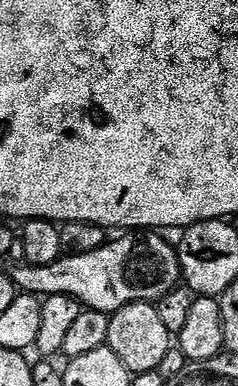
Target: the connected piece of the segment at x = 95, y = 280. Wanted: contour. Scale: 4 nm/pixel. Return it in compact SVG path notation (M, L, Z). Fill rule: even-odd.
M127 233L124 239L113 238L107 241L103 247L94 249L91 253L80 255L64 254L55 263L44 267L28 266L26 294L46 297L48 295L64 295L76 301L84 308L93 311L106 311L114 313L125 305L134 303L158 304L175 286L181 283L183 278L180 267L180 256L173 242L166 243L159 233Z

